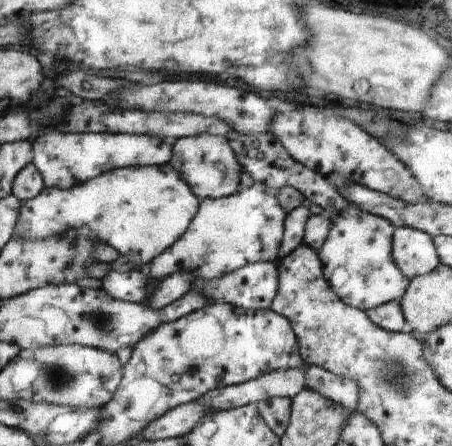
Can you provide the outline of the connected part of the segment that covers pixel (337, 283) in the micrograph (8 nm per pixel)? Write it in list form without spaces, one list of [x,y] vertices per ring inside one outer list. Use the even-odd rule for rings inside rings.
[[[351,204],[333,214],[329,220],[335,228],[330,228],[331,236],[327,236],[327,244],[319,248],[318,257],[325,266],[326,280],[339,298],[362,311],[371,311],[383,303],[401,300],[410,281],[402,275],[393,258],[394,224]]]

